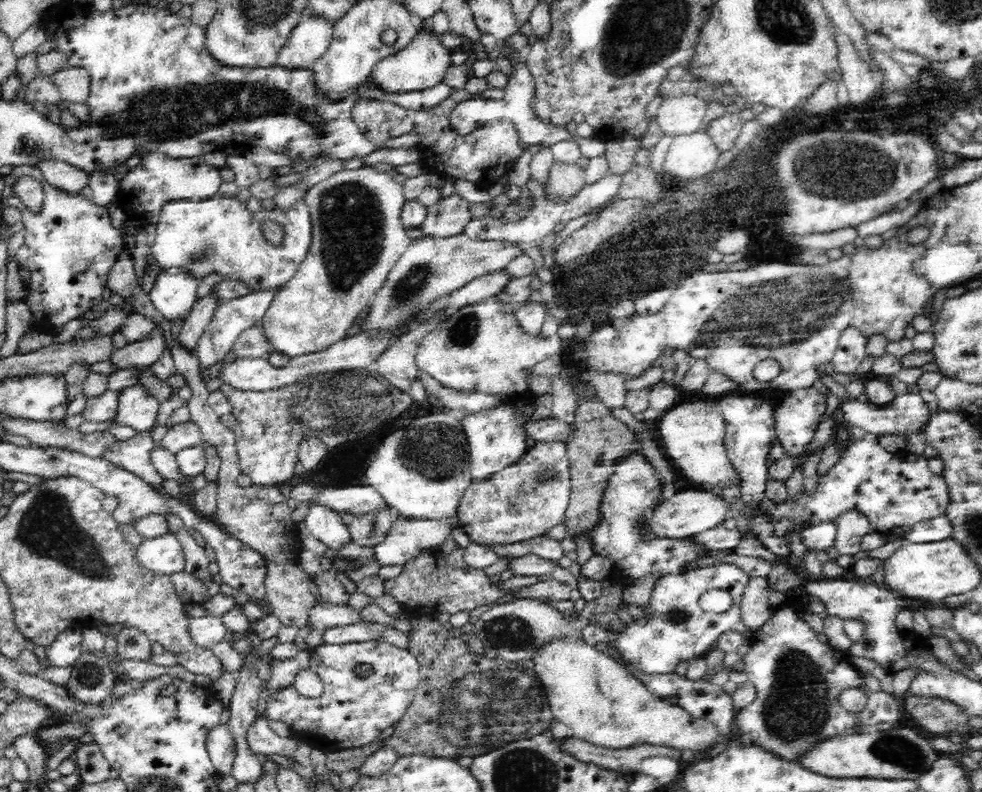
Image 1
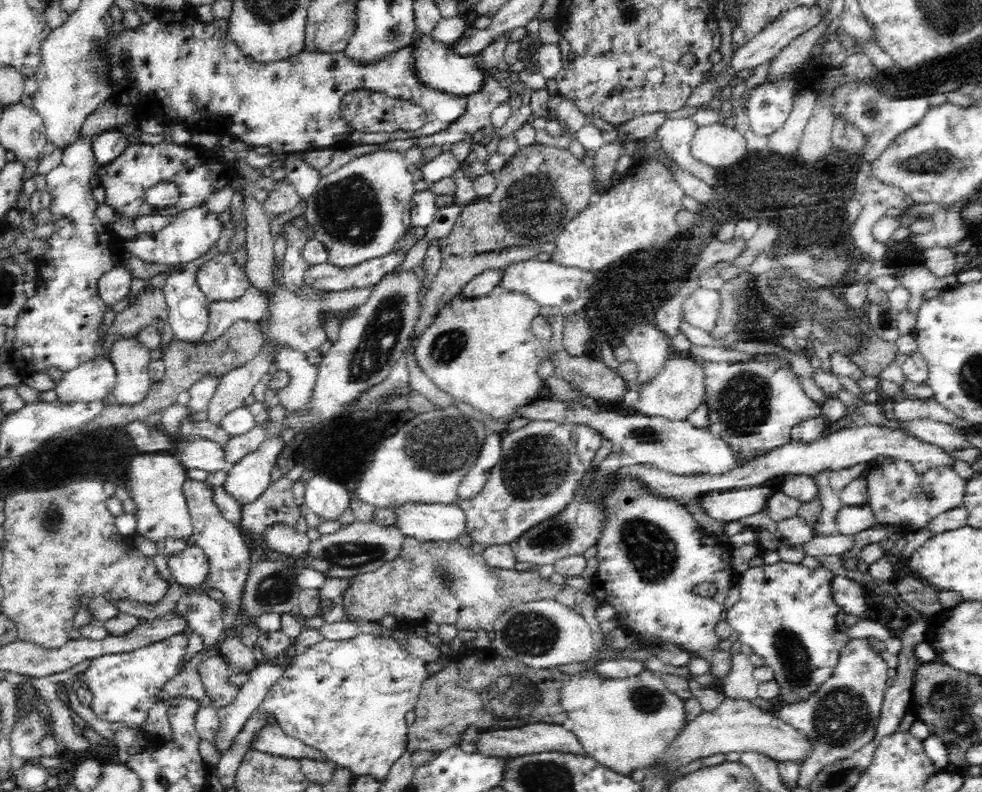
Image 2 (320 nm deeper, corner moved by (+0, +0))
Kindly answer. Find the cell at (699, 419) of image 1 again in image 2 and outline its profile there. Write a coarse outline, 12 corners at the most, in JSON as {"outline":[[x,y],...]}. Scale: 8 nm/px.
{"outline":[[672,350],[637,388],[649,417],[686,421],[706,394],[702,361]]}

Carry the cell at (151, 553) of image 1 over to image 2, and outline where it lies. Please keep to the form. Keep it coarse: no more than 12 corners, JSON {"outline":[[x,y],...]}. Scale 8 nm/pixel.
{"outline":[[196,545],[166,556],[178,584],[200,586],[207,580],[208,557]]}

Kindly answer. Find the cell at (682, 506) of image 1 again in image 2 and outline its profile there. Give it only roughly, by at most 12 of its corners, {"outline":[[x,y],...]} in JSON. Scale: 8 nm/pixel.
{"outline":[[764,485],[702,495],[703,510],[722,522],[765,510]]}

